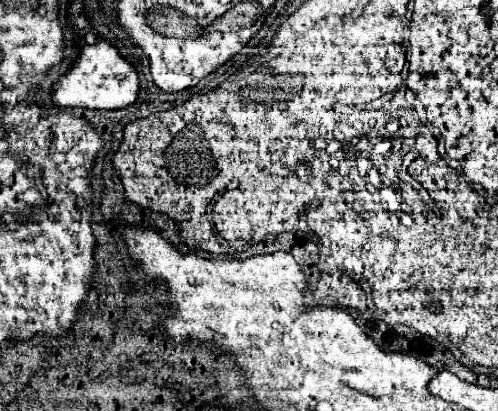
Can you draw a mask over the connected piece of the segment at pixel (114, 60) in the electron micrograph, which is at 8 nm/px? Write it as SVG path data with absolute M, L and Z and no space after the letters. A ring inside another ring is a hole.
M106 40L96 44L84 44L78 48L78 56L66 74L62 74L52 86L52 100L62 108L124 108L138 96L138 76L132 66L118 54L118 50Z

